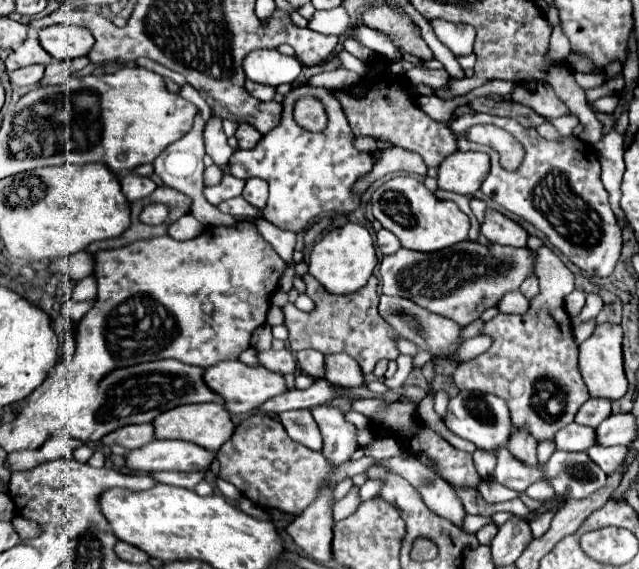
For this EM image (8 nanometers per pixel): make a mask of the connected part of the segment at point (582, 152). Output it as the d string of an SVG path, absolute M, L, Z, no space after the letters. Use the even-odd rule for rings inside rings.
M486 113L462 115L450 123L450 129L458 137L460 151L484 151L492 159L492 169L482 191L486 197L494 199L508 211L524 217L536 229L540 229L548 241L558 247L576 267L588 275L608 277L612 275L622 249L622 231L616 225L616 217L608 205L608 193L600 179L600 163L594 147L582 143L580 139L566 137L564 141L546 141L536 129L526 129L514 119L494 117ZM480 123L492 123L508 133L512 133L524 147L526 155L522 165L516 171L506 171L500 165L498 153L488 145L470 143L466 133L470 127Z

